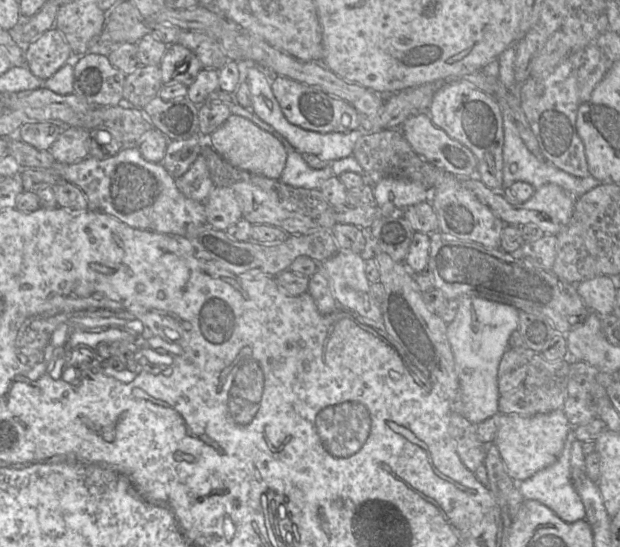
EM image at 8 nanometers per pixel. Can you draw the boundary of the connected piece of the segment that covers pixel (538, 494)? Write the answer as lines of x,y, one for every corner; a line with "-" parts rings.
570,430
564,448
556,462
537,471
525,480
515,481
516,486
525,499
537,500
546,505
567,523
572,523
579,519
586,519
584,504
571,481
570,457
572,444
575,440
574,432

